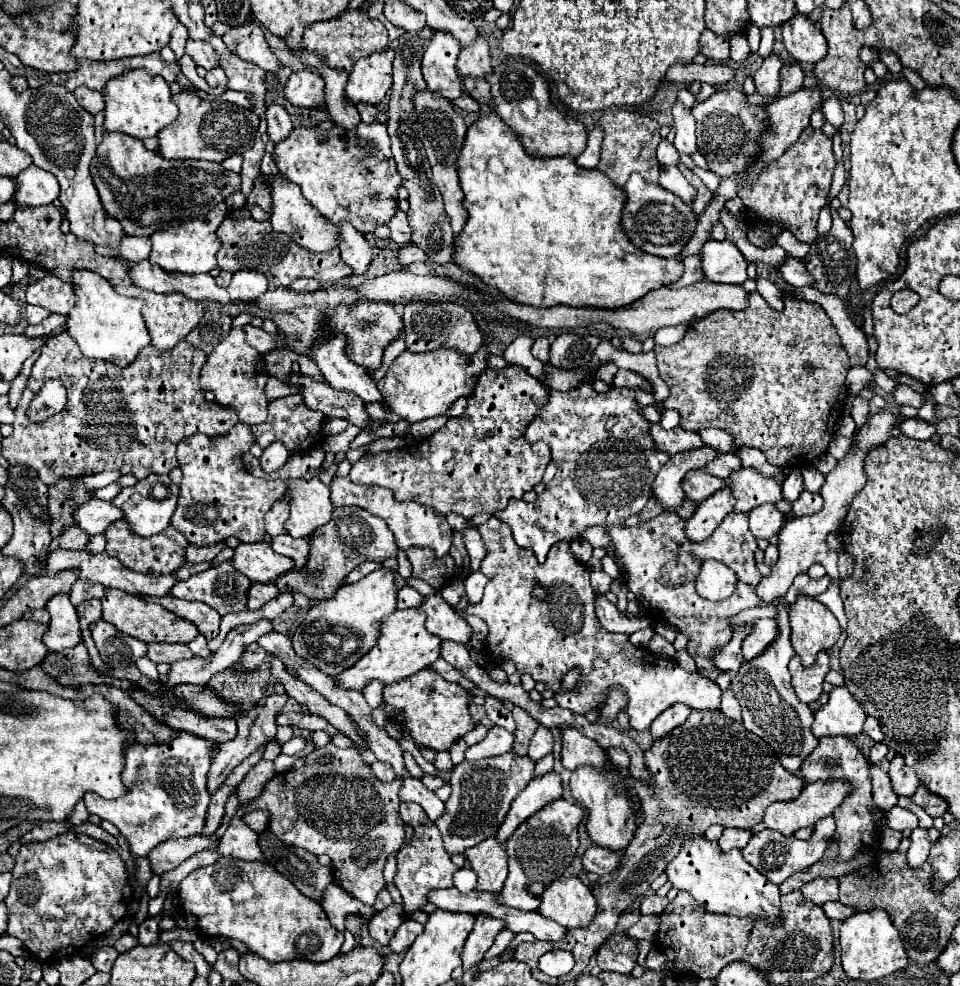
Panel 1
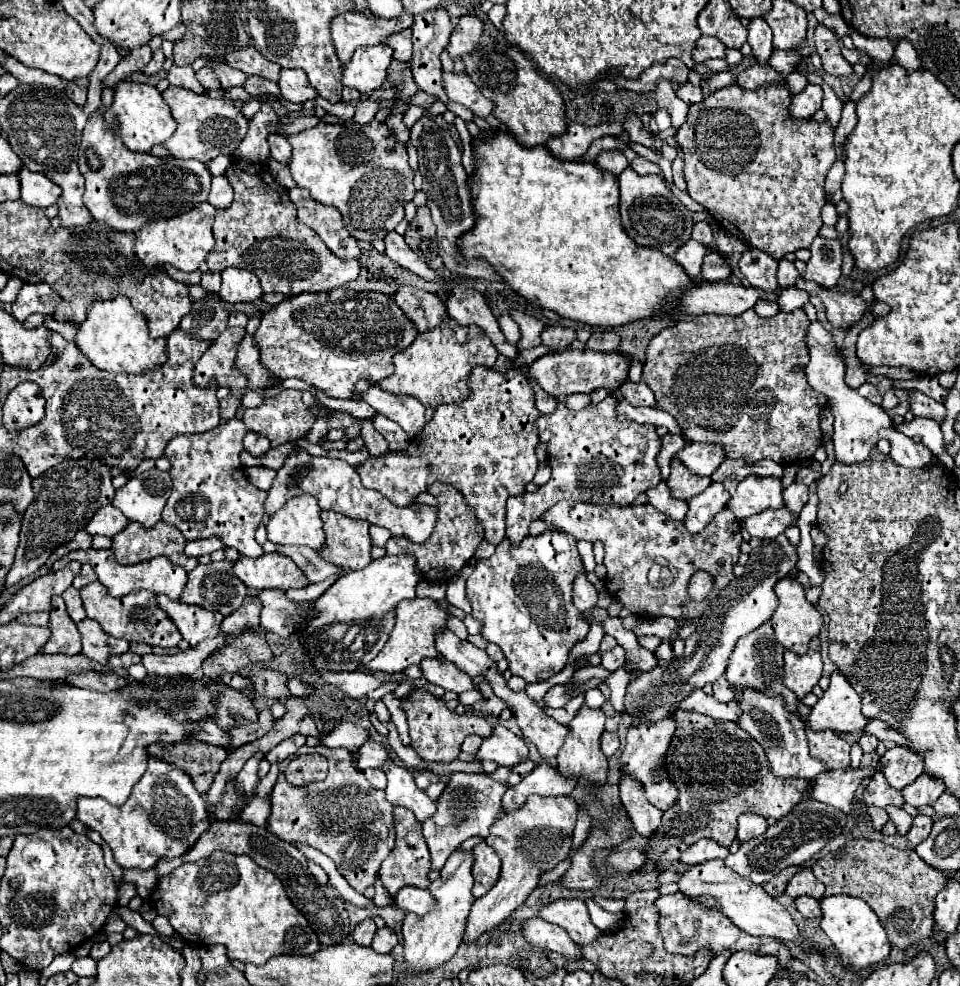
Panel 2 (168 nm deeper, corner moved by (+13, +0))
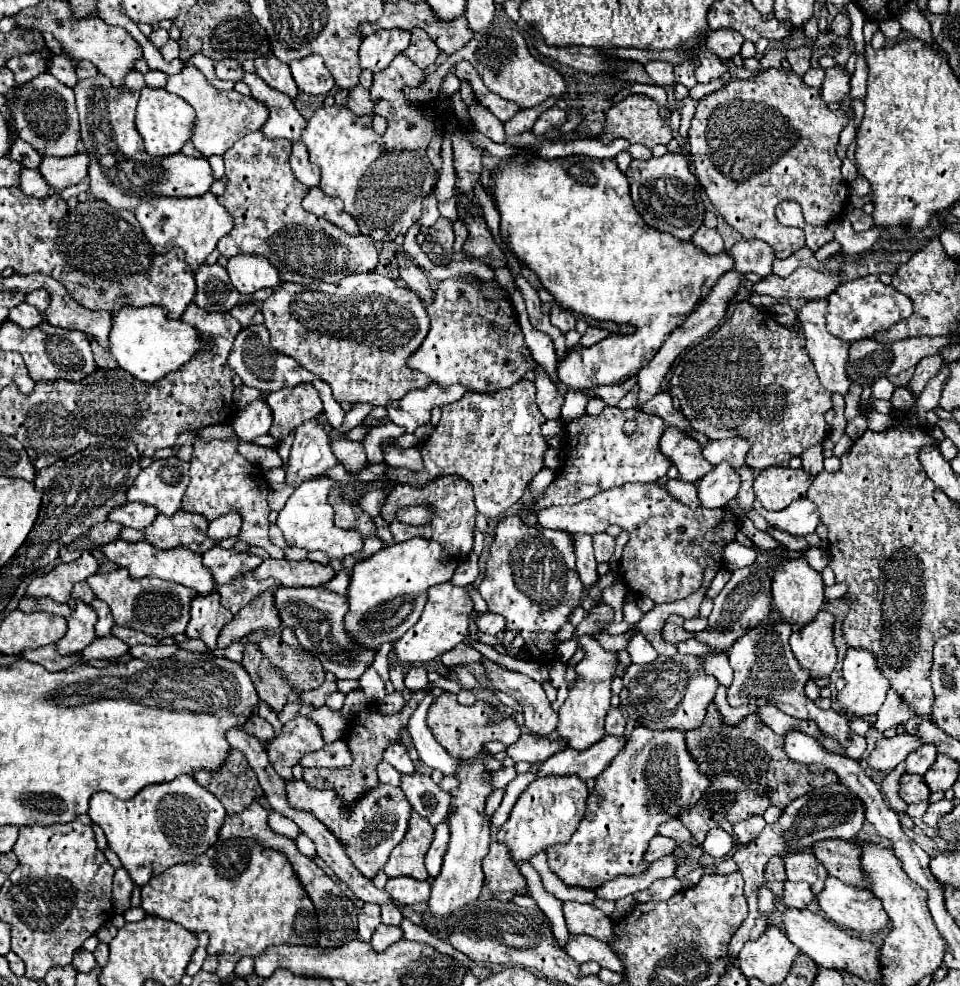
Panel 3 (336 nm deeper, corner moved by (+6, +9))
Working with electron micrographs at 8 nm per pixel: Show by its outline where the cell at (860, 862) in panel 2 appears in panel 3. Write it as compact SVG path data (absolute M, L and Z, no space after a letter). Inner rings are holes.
M819 840L811 846L817 860L825 866L825 870L845 884L855 884L859 888L867 888L865 876L859 870L859 852L861 844L851 840Z

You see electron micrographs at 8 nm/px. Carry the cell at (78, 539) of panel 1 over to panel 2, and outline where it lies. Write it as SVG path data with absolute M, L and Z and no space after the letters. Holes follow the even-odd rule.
M78 531L76 537L74 537L74 541L70 541L70 543L66 543L66 545L58 547L56 553L58 553L58 557L64 557L66 553L76 551L76 549L90 549L90 543L92 543L92 537L90 537L86 531Z

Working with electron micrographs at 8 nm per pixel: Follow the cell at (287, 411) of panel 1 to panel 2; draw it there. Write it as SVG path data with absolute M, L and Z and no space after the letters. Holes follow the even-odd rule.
M282 389L260 407L246 409L242 421L248 431L268 437L272 447L306 437L314 425L314 417L310 417L310 411L302 401L302 391L296 389Z

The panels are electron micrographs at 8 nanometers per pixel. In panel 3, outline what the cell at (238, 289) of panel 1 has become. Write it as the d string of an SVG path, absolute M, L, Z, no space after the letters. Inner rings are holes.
M233 256L227 264L227 272L231 284L243 296L251 296L261 288L275 288L279 284L279 272L265 256Z

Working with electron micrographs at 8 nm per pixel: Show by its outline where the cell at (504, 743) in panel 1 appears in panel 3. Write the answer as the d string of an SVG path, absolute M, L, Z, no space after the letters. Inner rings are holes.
M521 734L517 744L507 748L507 756L511 756L515 762L525 760L525 762L545 762L549 756L557 754L559 750L567 748L567 742L557 738L549 740L545 736L535 736L535 734Z

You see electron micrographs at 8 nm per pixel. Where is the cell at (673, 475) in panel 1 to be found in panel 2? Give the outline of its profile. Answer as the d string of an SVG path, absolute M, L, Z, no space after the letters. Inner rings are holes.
M690 443L674 455L676 461L686 465L690 473L696 475L712 475L714 469L724 461L724 449L720 445L708 443Z

